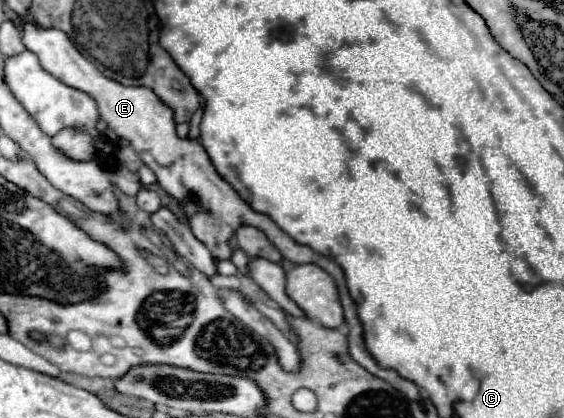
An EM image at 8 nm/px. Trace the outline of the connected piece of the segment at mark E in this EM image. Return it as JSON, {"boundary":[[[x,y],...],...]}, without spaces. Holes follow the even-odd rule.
{"boundary":[[[24,21],[22,25],[22,43],[28,51],[32,51],[38,59],[40,65],[52,73],[54,77],[58,77],[62,83],[88,93],[96,103],[98,103],[98,111],[100,117],[110,125],[110,129],[120,137],[120,139],[128,139],[128,145],[142,157],[142,161],[156,173],[160,187],[170,193],[184,209],[186,217],[188,217],[188,225],[192,227],[192,233],[196,235],[198,241],[202,241],[210,253],[222,261],[228,259],[228,249],[230,249],[230,237],[234,235],[234,231],[240,225],[252,225],[258,227],[276,247],[278,251],[284,255],[284,259],[290,259],[292,263],[316,263],[318,267],[324,267],[324,271],[328,271],[332,275],[332,279],[338,285],[340,291],[340,299],[342,299],[342,307],[344,307],[344,317],[346,323],[350,327],[350,355],[356,363],[360,363],[366,371],[370,371],[372,375],[392,383],[400,393],[404,393],[410,401],[422,401],[422,393],[420,389],[400,377],[394,369],[382,369],[376,359],[368,353],[366,345],[364,345],[364,337],[362,337],[362,323],[356,315],[356,305],[348,293],[346,287],[346,279],[342,273],[342,267],[338,263],[334,263],[332,259],[312,251],[306,245],[298,245],[294,243],[288,235],[284,235],[284,231],[280,231],[280,227],[276,223],[272,223],[270,217],[252,211],[252,207],[248,207],[248,203],[244,203],[244,199],[240,199],[240,195],[232,189],[232,185],[222,179],[218,175],[218,171],[212,167],[212,161],[208,159],[206,149],[202,147],[200,141],[196,139],[180,139],[176,135],[176,123],[174,123],[174,113],[170,107],[166,107],[152,89],[148,87],[126,87],[118,81],[112,81],[108,77],[104,77],[104,73],[100,73],[96,69],[96,65],[92,61],[88,61],[76,47],[74,43],[68,39],[68,35],[56,27],[52,29],[42,29],[38,23],[34,21]],[[190,195],[198,195],[200,203],[190,203],[188,197]]]}

